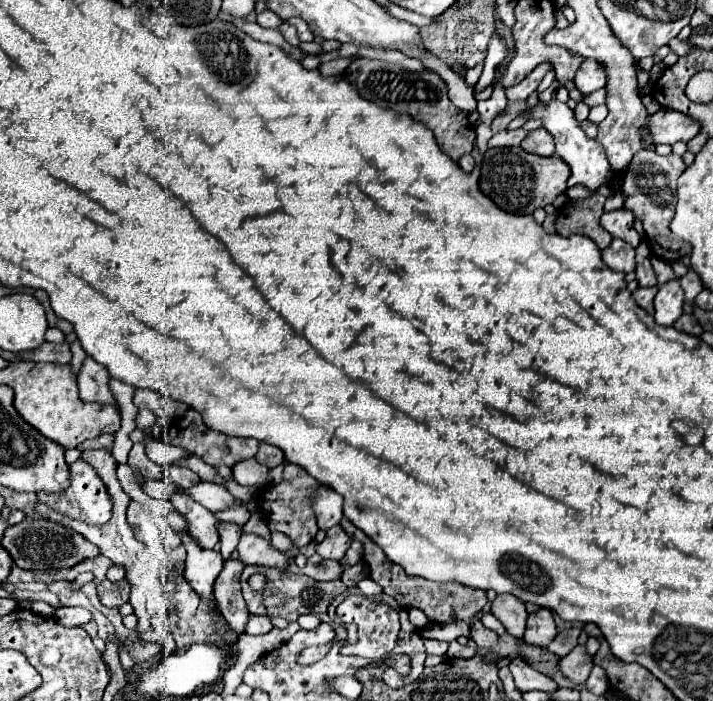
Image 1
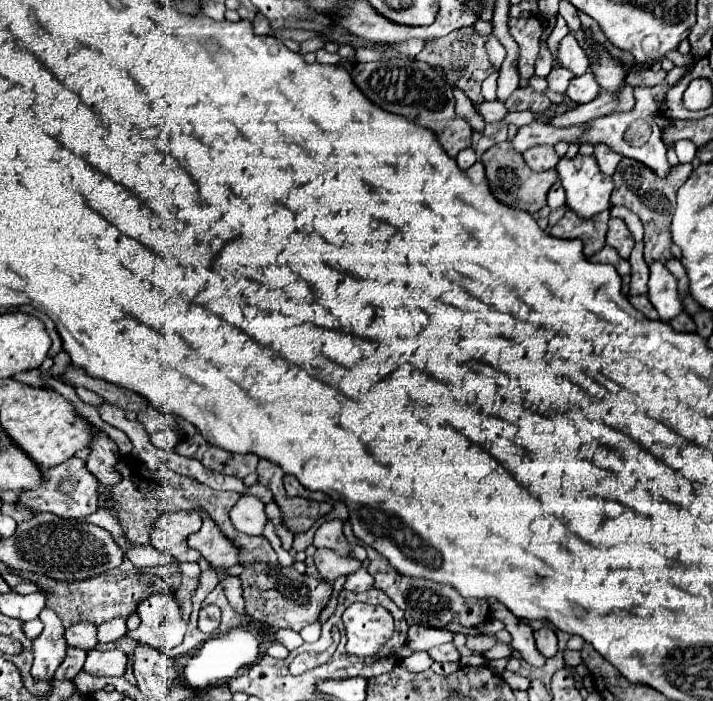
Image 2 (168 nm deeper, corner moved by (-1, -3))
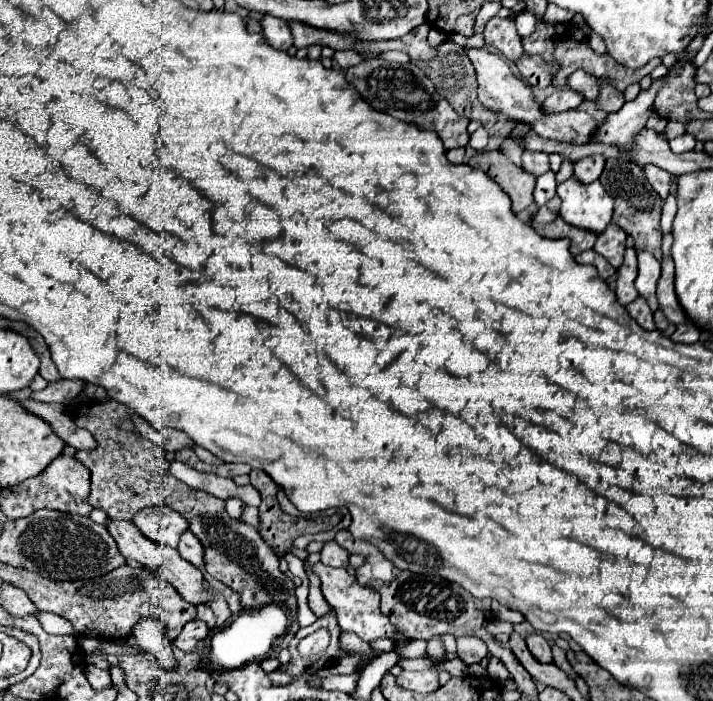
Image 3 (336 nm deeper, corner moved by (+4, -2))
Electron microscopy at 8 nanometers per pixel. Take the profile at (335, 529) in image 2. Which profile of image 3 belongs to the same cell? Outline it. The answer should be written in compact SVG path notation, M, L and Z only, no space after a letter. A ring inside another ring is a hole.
M329 541L321 551L321 563L329 567L343 567L349 573L353 573L353 567L349 565L349 553L335 545L335 541Z

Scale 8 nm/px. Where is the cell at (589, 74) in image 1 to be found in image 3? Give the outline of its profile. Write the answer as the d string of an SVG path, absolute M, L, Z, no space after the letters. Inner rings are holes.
M565 87L565 89L555 91L553 95L549 95L549 97L541 103L541 109L543 109L545 113L563 113L563 111L571 111L571 109L579 107L581 101L583 101L583 97L581 97L577 91Z

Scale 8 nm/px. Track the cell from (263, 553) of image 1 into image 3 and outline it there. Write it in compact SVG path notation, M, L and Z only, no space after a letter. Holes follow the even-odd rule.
M185 531L183 535L181 535L181 539L179 539L179 545L177 545L177 553L185 559L185 561L189 561L189 563L193 563L193 565L203 565L203 549L201 549L201 545L199 545L199 539L191 533L191 531Z

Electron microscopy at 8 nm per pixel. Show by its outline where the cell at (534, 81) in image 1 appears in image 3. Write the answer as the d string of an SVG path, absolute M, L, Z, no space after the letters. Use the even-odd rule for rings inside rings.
M575 71L569 77L569 87L577 89L579 93L583 93L583 99L587 101L597 101L599 97L599 85L591 75L585 75L583 71Z

